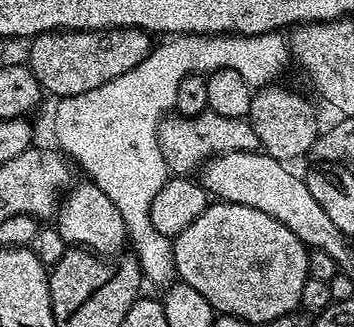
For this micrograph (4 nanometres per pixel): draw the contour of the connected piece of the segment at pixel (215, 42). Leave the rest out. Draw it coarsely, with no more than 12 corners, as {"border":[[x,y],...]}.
{"border":[[278,32],[182,33],[55,104],[58,148],[121,211],[144,280],[176,276],[153,227],[159,124],[191,73],[266,82]]}

